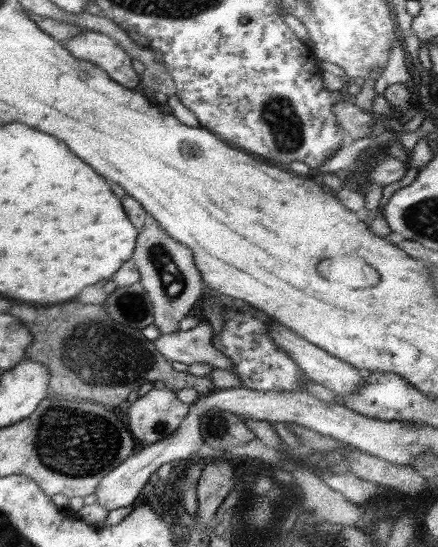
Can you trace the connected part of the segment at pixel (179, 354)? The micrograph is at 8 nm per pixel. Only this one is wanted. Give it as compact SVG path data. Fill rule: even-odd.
M199 322L191 330L175 331L175 333L159 336L153 341L157 351L167 360L183 362L183 364L211 364L214 369L233 370L230 358L213 347L212 326L208 322Z

